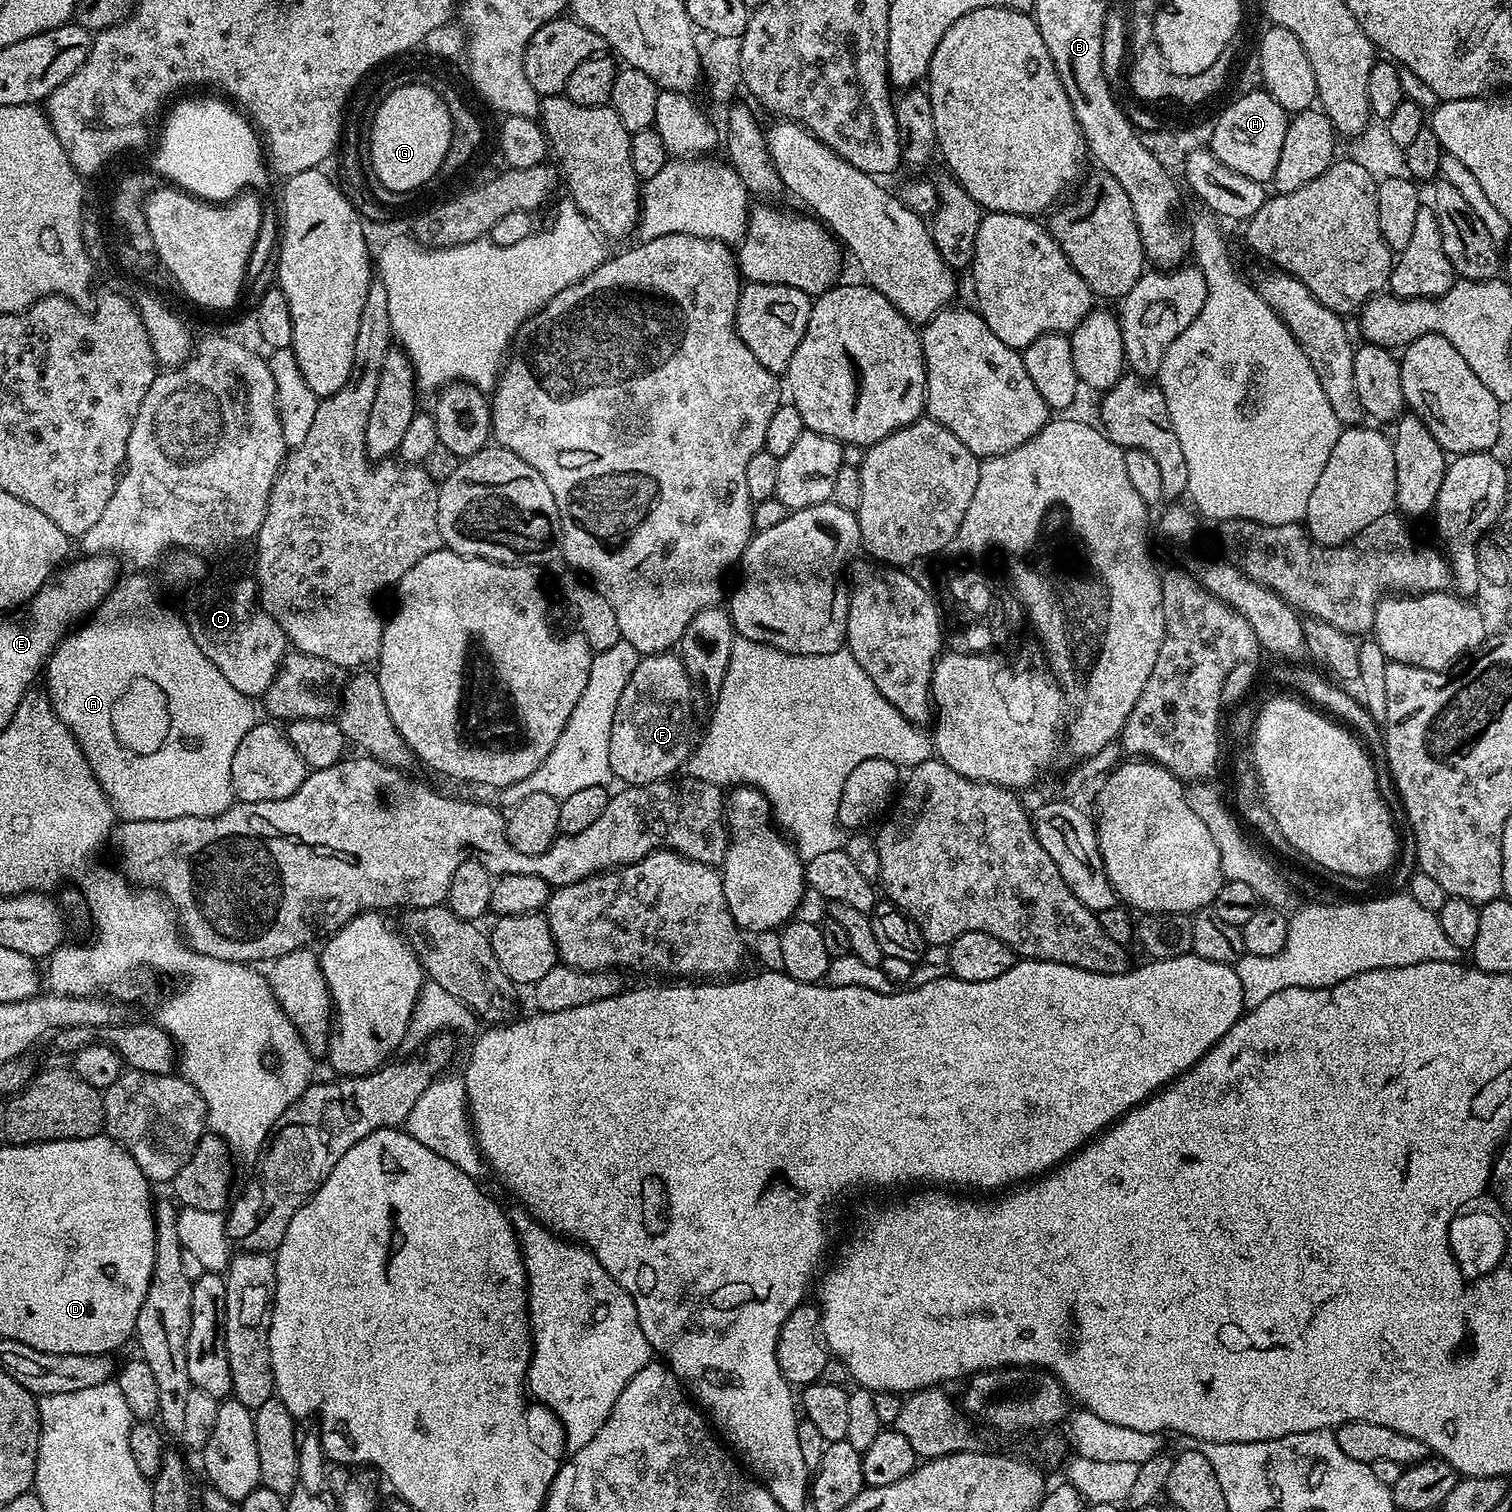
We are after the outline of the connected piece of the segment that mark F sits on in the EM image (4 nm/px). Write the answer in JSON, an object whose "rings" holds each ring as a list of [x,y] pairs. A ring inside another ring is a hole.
{"rings":[[[669,650],[659,652],[653,656],[641,656],[638,666],[634,666],[634,674],[630,674],[630,682],[626,682],[626,690],[622,690],[622,698],[618,698],[618,710],[614,710],[614,726],[610,726],[610,766],[612,767],[612,775],[618,781],[628,786],[638,784],[653,784],[655,780],[667,780],[673,774],[685,767],[689,756],[692,754],[694,747],[694,736],[692,740],[692,696],[694,697],[694,689],[690,678],[684,669],[684,661],[680,659],[675,651]]]}

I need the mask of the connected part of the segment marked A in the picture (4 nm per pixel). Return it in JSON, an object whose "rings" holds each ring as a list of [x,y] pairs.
{"rings":[[[132,574],[119,581],[112,593],[101,602],[99,608],[87,617],[79,626],[73,627],[68,635],[61,639],[51,656],[46,661],[46,676],[48,672],[48,688],[46,699],[52,704],[54,714],[58,714],[61,722],[67,726],[80,743],[82,754],[121,821],[125,820],[165,820],[166,818],[186,818],[187,816],[217,816],[234,803],[232,794],[232,779],[230,778],[230,762],[234,762],[234,750],[238,750],[238,742],[246,730],[250,730],[258,722],[253,697],[244,696],[242,690],[234,690],[226,679],[198,650],[198,642],[190,634],[183,615],[171,612],[160,601],[156,588],[148,574]]]}

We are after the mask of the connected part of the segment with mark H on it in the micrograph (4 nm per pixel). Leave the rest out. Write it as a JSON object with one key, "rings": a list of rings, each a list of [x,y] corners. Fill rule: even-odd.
{"rings":[[[1263,90],[1237,95],[1235,99],[1221,116],[1215,117],[1210,151],[1216,155],[1218,162],[1246,178],[1271,181],[1274,166],[1278,166],[1278,158],[1282,154],[1282,142],[1286,139],[1289,113],[1278,106],[1278,102],[1274,102],[1269,92]]]}

